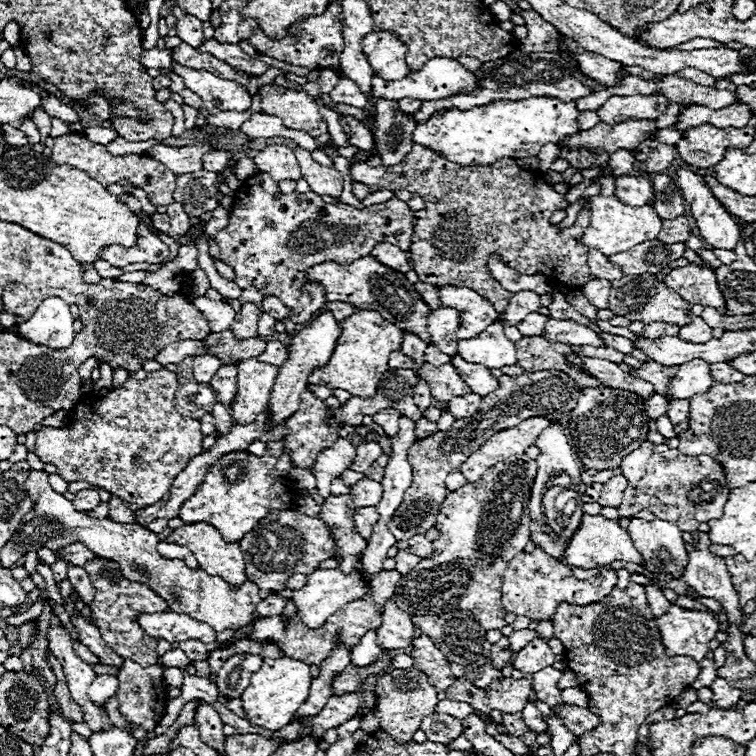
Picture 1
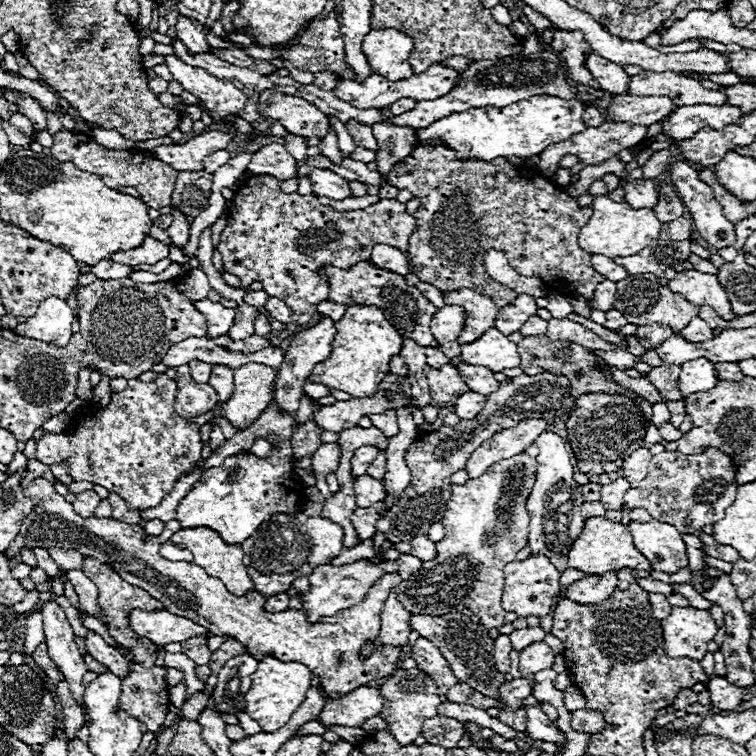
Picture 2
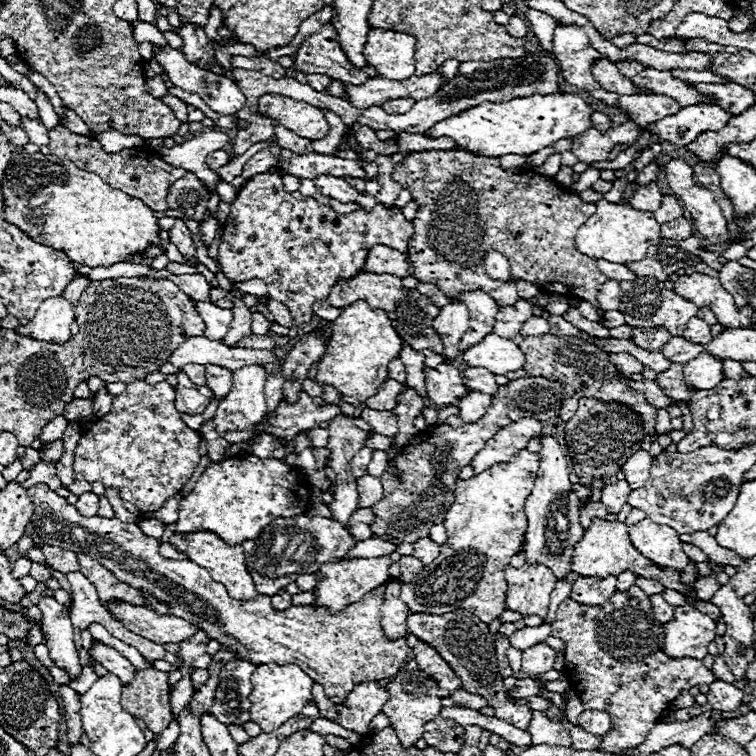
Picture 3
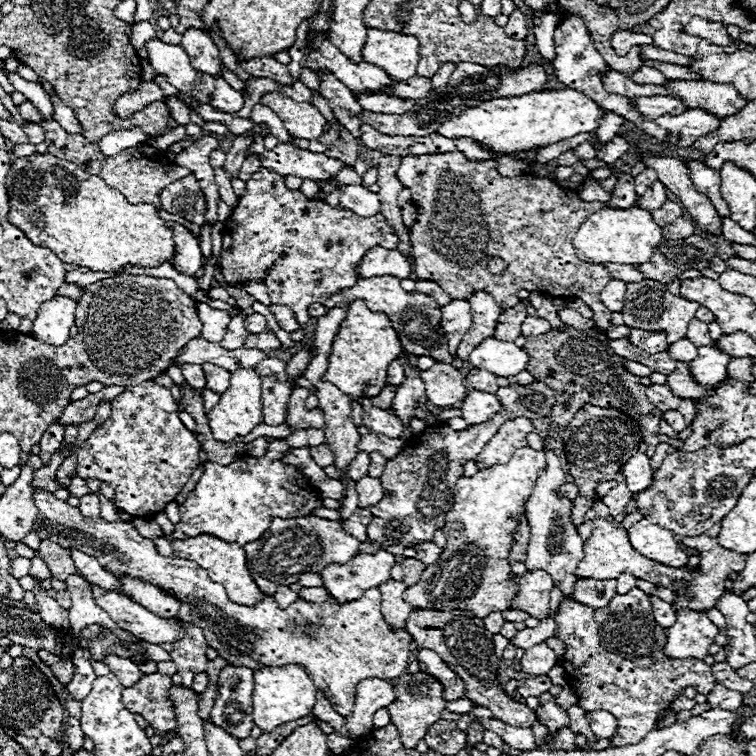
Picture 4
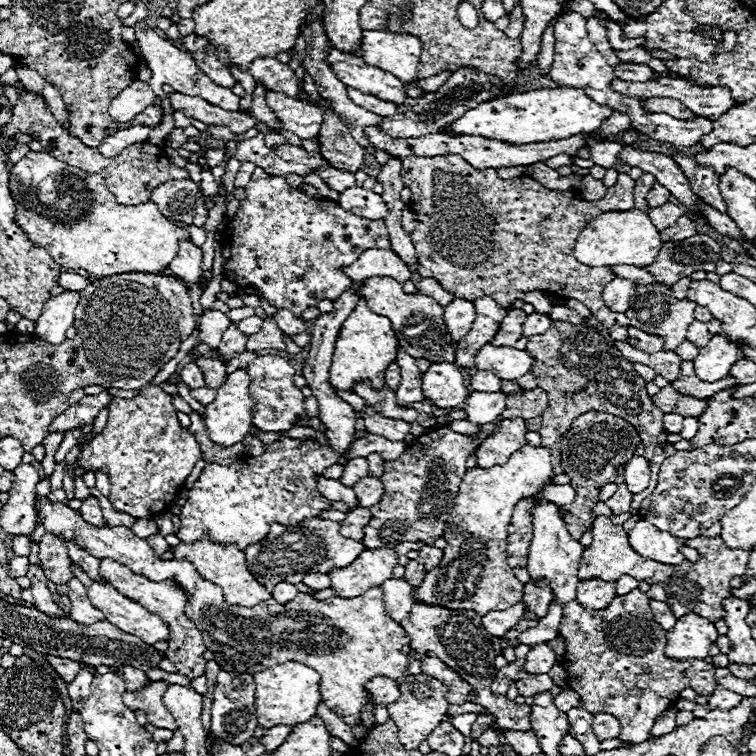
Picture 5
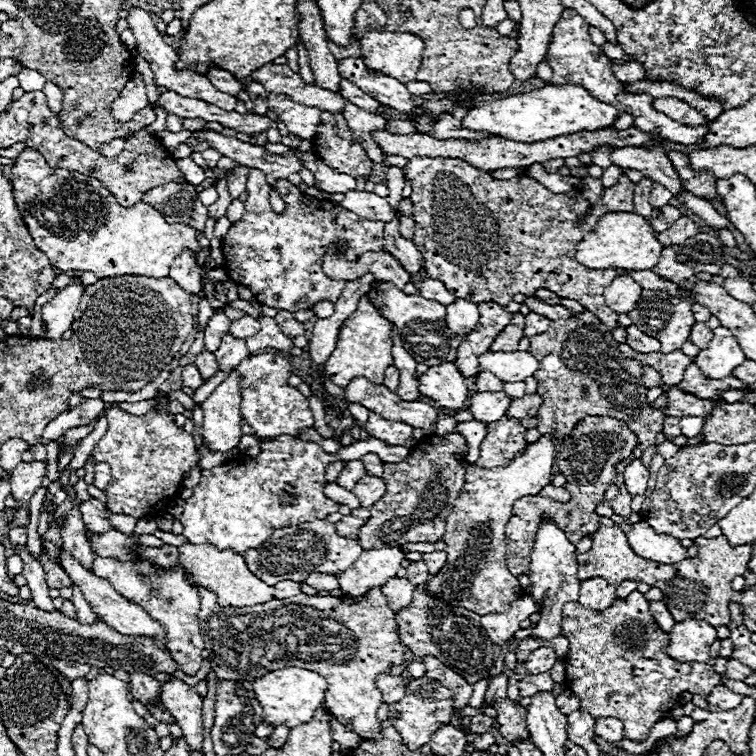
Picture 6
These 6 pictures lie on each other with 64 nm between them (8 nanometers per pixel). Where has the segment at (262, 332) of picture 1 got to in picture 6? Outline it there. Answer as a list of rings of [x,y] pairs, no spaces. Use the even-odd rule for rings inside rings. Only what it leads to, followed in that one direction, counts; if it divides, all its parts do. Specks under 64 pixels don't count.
[[[244,316],[240,320],[234,320],[230,326],[230,334],[238,340],[246,340],[248,336],[254,336],[260,330],[260,322],[252,316]]]

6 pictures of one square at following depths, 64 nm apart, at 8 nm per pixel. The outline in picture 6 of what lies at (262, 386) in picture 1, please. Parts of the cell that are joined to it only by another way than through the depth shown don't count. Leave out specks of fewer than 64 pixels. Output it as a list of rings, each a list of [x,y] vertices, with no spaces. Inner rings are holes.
[[[232,372],[218,388],[202,402],[204,410],[204,442],[212,452],[230,452],[242,438],[240,422],[240,376]]]

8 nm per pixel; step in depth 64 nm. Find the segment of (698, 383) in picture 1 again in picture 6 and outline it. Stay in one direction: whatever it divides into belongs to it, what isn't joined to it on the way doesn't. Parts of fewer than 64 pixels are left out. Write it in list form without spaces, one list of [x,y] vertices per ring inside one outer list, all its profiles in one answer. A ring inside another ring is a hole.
[[[720,326],[718,334],[714,334],[712,342],[708,344],[708,350],[700,350],[696,356],[696,366],[704,372],[704,376],[720,380],[730,376],[732,370],[744,360],[744,352],[740,350],[736,338]]]

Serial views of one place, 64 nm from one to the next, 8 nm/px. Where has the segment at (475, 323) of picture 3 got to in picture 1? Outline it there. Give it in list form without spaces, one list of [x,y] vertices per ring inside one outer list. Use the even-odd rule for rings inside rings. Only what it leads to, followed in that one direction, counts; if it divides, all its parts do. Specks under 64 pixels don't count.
[[[444,286],[438,288],[438,296],[444,306],[458,306],[458,310],[462,310],[462,328],[458,328],[456,334],[458,340],[474,338],[486,330],[486,326],[498,320],[498,312],[494,310],[492,302],[470,288]]]

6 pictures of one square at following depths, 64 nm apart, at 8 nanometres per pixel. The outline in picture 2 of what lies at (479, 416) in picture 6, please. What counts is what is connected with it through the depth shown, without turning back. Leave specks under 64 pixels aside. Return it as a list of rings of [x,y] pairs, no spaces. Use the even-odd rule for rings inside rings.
[[[470,392],[470,394],[462,394],[462,398],[456,400],[454,408],[456,408],[456,414],[462,420],[472,420],[472,418],[476,418],[482,412],[484,404],[486,404],[486,396]]]

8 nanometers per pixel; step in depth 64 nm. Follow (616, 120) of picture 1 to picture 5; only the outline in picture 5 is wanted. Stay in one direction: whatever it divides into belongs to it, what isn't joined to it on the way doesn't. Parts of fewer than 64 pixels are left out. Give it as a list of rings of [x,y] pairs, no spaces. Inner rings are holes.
[[[646,98],[644,102],[646,110],[650,112],[664,112],[670,114],[674,118],[682,118],[682,120],[692,120],[696,114],[692,110],[688,110],[680,100],[676,98]]]

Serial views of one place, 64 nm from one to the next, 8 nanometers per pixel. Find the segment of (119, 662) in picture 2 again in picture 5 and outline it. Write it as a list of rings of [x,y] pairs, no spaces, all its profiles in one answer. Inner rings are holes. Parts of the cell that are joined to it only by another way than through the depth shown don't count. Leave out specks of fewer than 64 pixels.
[[[124,666],[124,668],[118,668],[122,672],[122,680],[126,682],[126,688],[128,690],[140,690],[142,686],[146,686],[150,682],[150,678],[142,672],[142,670],[136,670],[132,666]]]

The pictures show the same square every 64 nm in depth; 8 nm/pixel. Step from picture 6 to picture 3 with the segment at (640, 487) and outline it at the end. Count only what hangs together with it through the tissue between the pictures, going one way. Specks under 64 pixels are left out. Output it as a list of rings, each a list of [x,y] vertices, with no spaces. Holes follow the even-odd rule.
[[[646,450],[634,452],[622,466],[622,472],[626,476],[626,482],[632,486],[642,486],[650,478],[650,466],[652,466],[652,456]]]

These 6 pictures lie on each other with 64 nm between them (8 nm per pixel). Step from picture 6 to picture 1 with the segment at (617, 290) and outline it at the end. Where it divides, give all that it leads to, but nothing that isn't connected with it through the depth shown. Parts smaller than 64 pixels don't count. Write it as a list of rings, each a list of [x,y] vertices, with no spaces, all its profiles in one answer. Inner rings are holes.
[[[594,280],[588,282],[582,288],[582,294],[598,308],[598,310],[606,310],[608,308],[608,298],[610,298],[610,290],[612,290],[612,282],[610,280]]]

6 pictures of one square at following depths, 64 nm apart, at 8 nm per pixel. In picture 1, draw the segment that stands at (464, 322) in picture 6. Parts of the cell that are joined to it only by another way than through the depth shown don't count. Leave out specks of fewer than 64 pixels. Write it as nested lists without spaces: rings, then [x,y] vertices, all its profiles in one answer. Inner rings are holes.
[[[438,308],[432,310],[428,316],[428,332],[432,336],[432,344],[448,356],[458,354],[458,346],[454,346],[456,344],[454,334],[458,328],[460,328],[460,314],[456,308]]]

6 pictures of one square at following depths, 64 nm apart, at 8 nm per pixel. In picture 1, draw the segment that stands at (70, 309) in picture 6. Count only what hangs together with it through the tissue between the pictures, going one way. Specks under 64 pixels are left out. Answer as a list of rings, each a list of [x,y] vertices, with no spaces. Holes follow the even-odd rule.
[[[50,296],[38,306],[38,310],[30,320],[18,324],[18,336],[60,350],[72,344],[74,338],[72,324],[74,318],[70,306],[64,300]]]

